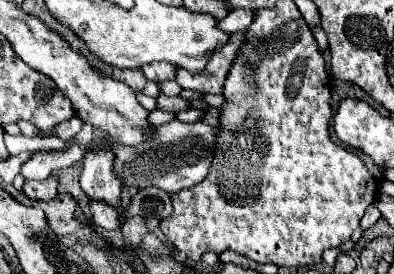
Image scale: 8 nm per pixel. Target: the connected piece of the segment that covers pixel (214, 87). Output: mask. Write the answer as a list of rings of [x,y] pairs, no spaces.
[[[229,34],[229,44],[225,48],[219,48],[209,64],[205,66],[205,72],[187,72],[185,68],[177,68],[177,84],[181,88],[191,88],[205,94],[221,94],[225,76],[233,64],[233,58],[237,56],[239,46],[243,44],[243,34]]]

